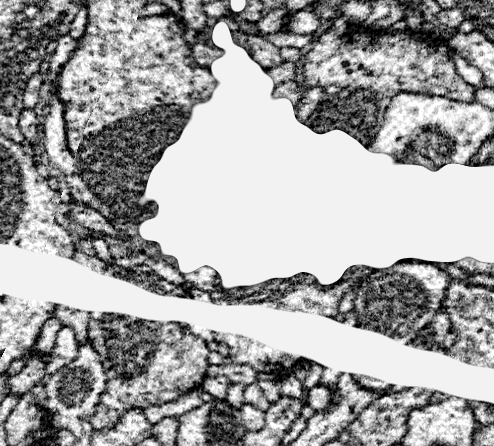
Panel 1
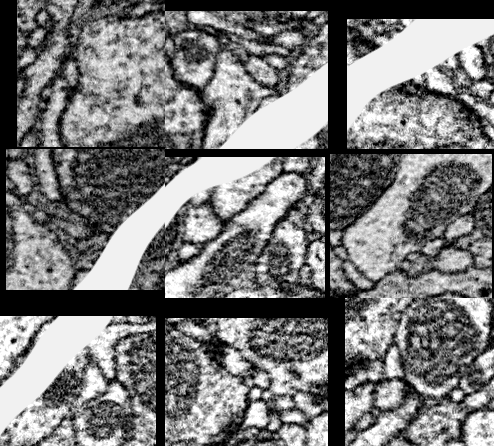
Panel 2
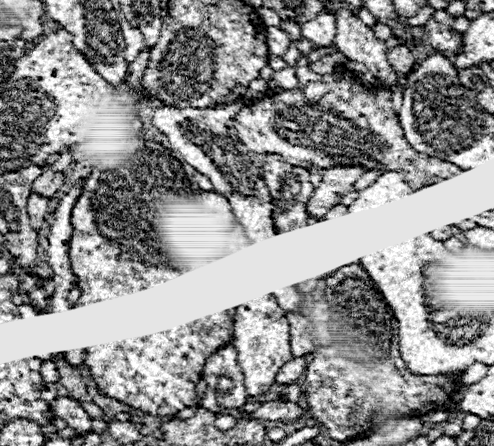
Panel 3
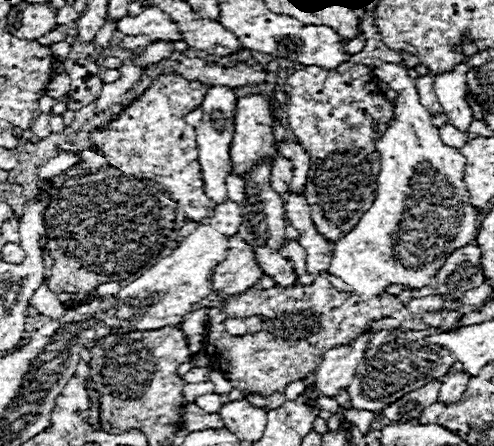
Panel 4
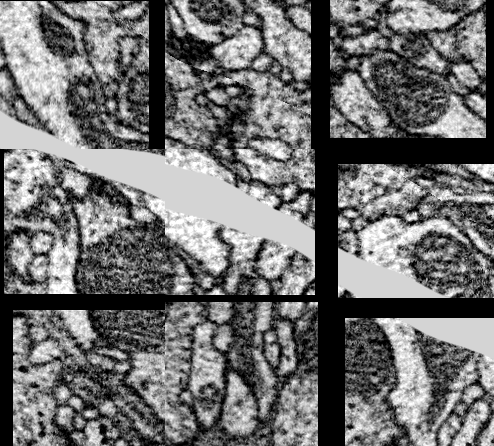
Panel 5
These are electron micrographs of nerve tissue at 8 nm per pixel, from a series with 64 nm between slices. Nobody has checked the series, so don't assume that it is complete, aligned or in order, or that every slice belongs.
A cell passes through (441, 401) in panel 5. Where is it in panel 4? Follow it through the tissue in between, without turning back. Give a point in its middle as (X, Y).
(416, 171)

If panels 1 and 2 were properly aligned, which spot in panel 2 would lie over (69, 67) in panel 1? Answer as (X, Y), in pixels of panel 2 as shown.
(65, 114)

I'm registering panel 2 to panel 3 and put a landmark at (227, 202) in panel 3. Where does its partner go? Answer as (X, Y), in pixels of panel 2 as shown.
(217, 229)

